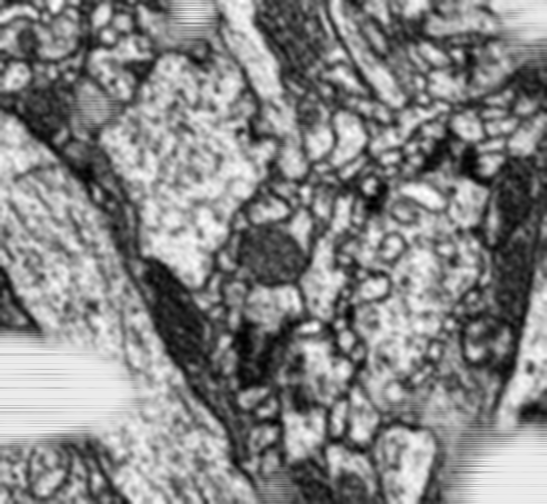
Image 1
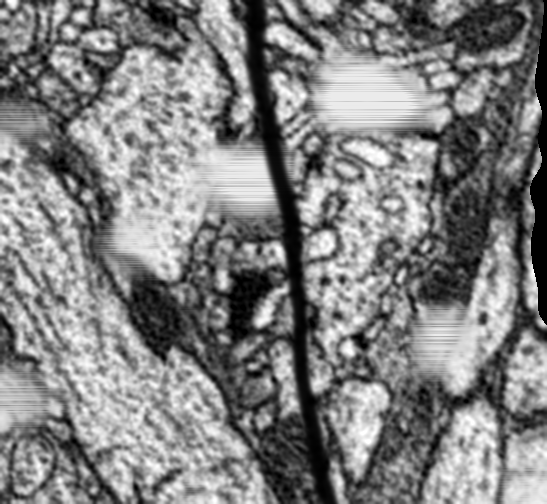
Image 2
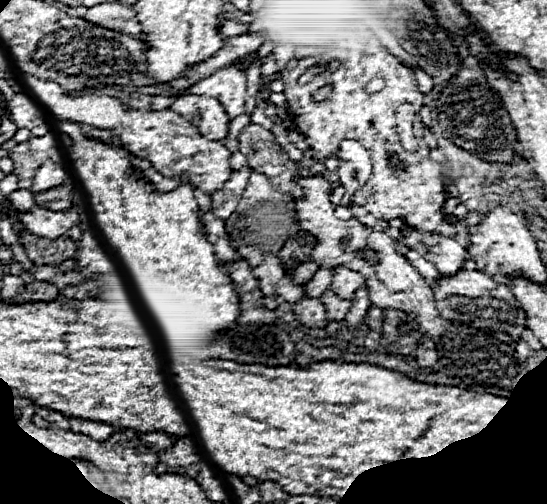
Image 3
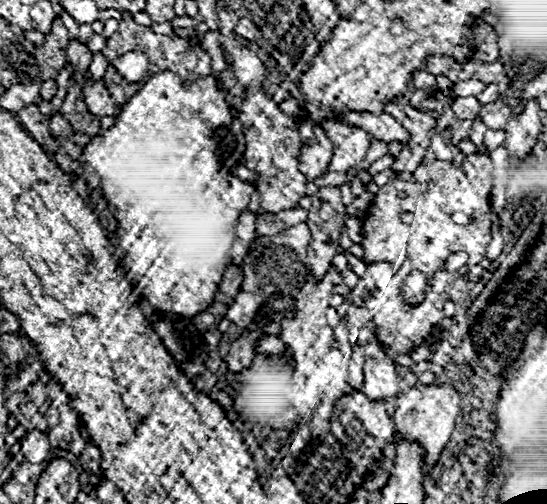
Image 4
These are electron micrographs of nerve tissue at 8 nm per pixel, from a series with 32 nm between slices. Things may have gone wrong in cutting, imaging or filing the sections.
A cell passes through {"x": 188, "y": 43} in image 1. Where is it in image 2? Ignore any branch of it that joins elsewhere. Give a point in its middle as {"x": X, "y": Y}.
{"x": 135, "y": 26}

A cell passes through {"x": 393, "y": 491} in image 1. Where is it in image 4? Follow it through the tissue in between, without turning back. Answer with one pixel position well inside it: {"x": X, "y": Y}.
{"x": 427, "y": 414}

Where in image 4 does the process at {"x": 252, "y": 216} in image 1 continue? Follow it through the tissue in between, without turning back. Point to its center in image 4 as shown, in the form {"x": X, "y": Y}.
{"x": 269, "y": 224}

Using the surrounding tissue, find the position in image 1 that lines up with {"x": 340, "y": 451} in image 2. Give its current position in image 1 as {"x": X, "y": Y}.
{"x": 387, "y": 494}

